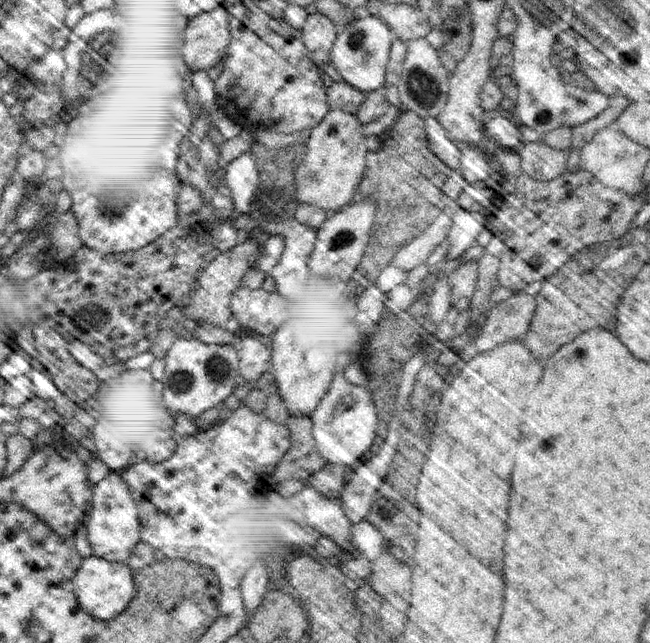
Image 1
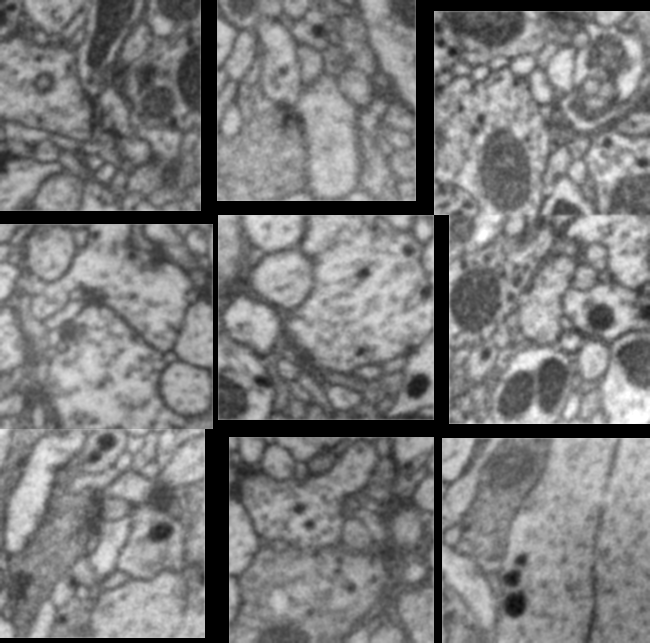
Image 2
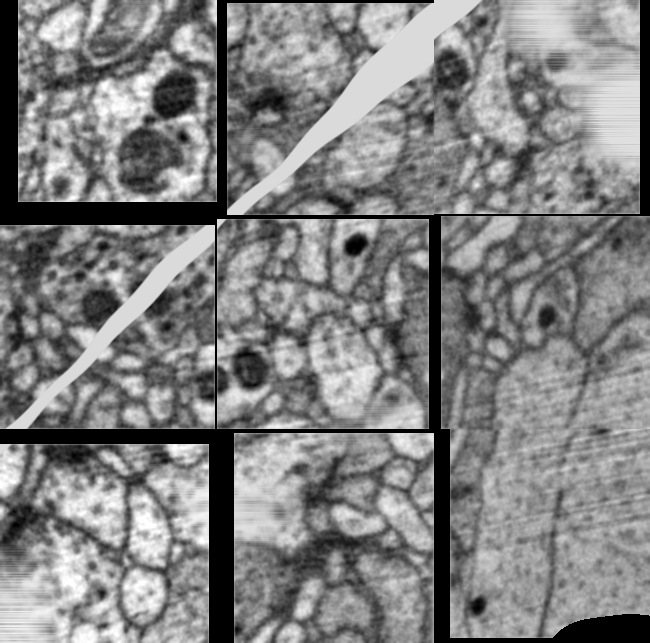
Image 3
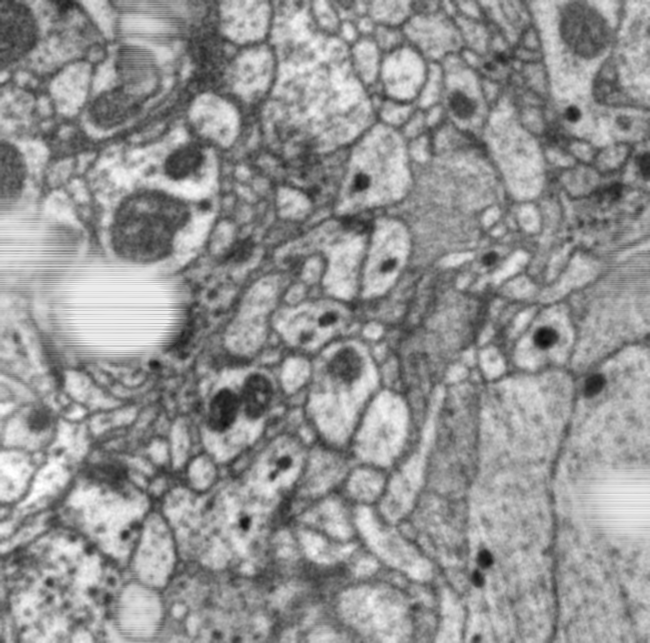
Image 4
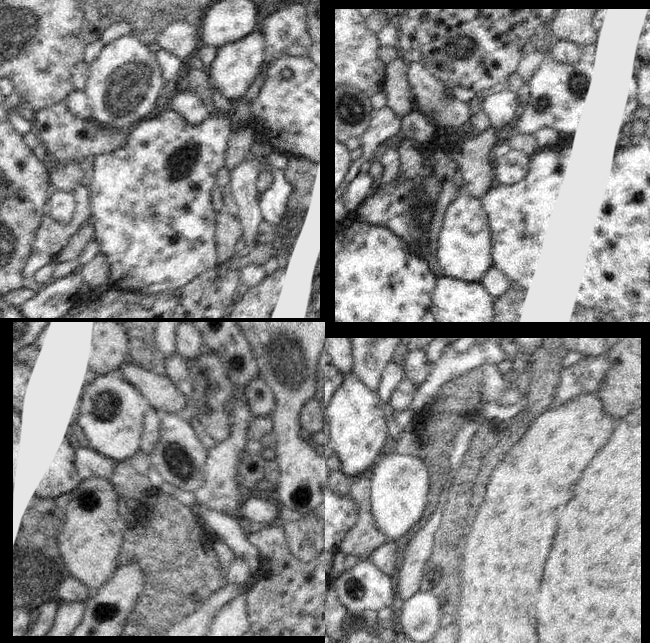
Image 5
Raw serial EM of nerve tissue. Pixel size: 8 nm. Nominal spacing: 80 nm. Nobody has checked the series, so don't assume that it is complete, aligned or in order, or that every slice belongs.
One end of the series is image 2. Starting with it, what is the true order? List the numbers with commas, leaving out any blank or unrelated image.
2, 4, 3, 1, 5

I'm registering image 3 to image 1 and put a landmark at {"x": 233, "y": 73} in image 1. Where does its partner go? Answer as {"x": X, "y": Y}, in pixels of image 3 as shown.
{"x": 254, "y": 46}

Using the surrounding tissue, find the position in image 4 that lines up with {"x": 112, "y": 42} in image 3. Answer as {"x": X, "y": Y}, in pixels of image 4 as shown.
{"x": 125, "y": 106}

